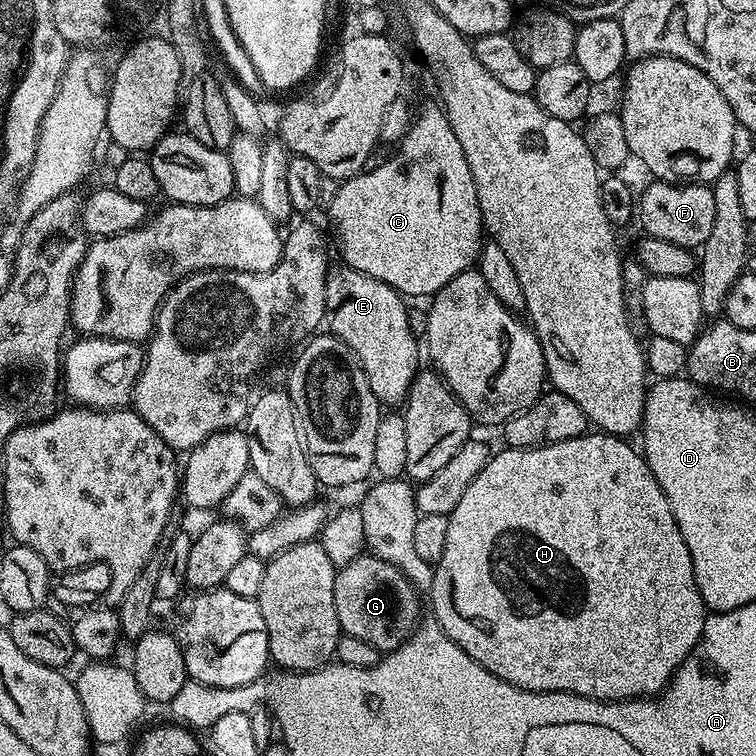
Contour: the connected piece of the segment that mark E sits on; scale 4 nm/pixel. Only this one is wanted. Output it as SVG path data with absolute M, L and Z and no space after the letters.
M339 266L340 268L333 267L329 271L328 277L326 278L326 306L324 307L326 313L326 324L329 328L331 335L337 336L349 350L356 355L356 360L360 364L360 369L366 374L366 382L370 382L370 390L374 394L374 398L380 401L381 405L384 406L400 406L407 401L408 391L410 386L414 382L417 372L421 371L422 364L420 364L420 356L422 360L422 348L416 345L416 336L412 333L412 324L408 321L408 308L406 305L405 297L401 296L399 292L395 292L390 286L386 286L386 282L382 282L378 278L373 276L367 276L362 274L358 270L349 268L347 266Z

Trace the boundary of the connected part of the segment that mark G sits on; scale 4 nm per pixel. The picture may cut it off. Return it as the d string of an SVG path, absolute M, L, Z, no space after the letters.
M362 554L354 562L339 569L334 582L334 606L338 614L340 631L343 635L362 638L362 642L370 642L381 654L387 654L398 646L405 644L416 631L416 625L422 619L420 613L420 596L417 585L411 584L390 562L386 562L375 554Z

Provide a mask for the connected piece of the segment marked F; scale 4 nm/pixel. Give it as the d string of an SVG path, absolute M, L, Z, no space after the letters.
M653 179L638 196L638 220L644 223L643 231L654 238L674 242L683 248L703 249L710 230L714 227L714 194L707 184L667 184L664 180Z

